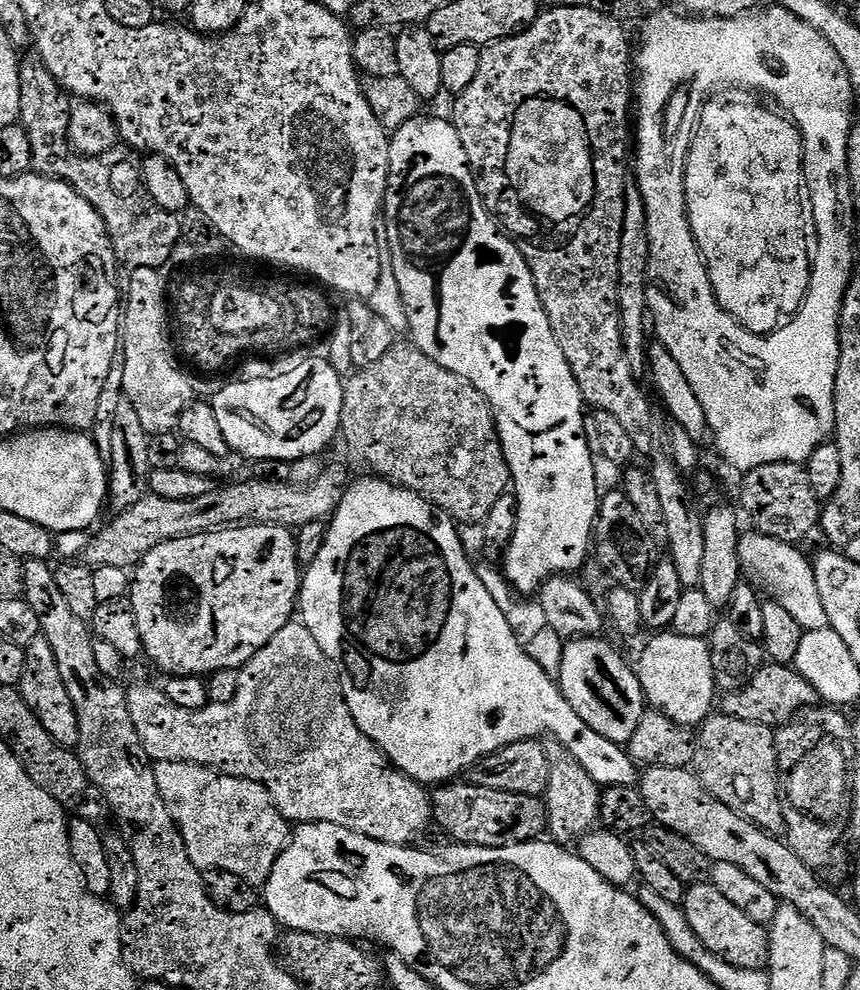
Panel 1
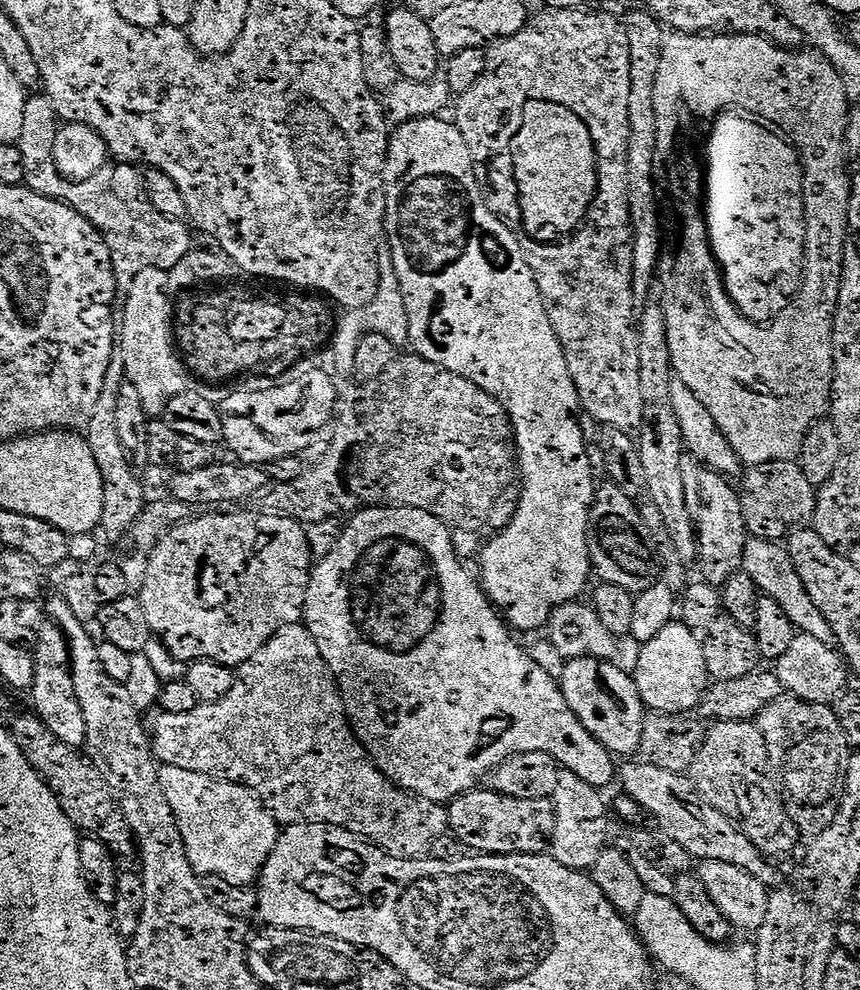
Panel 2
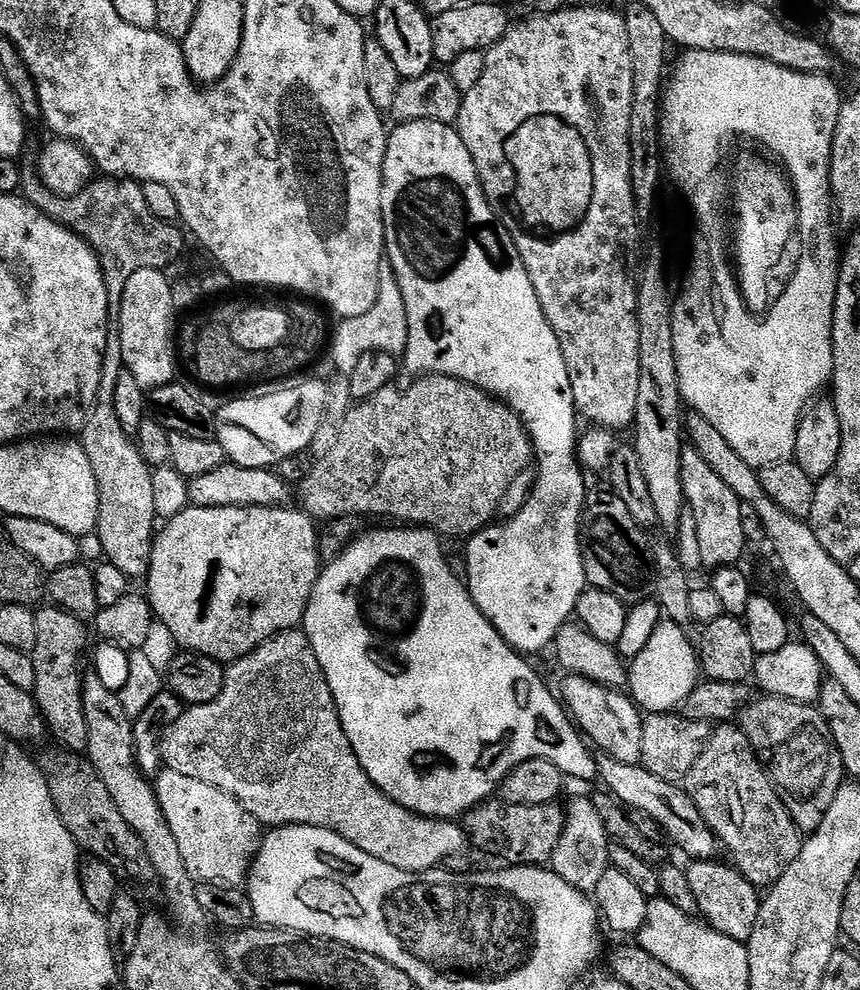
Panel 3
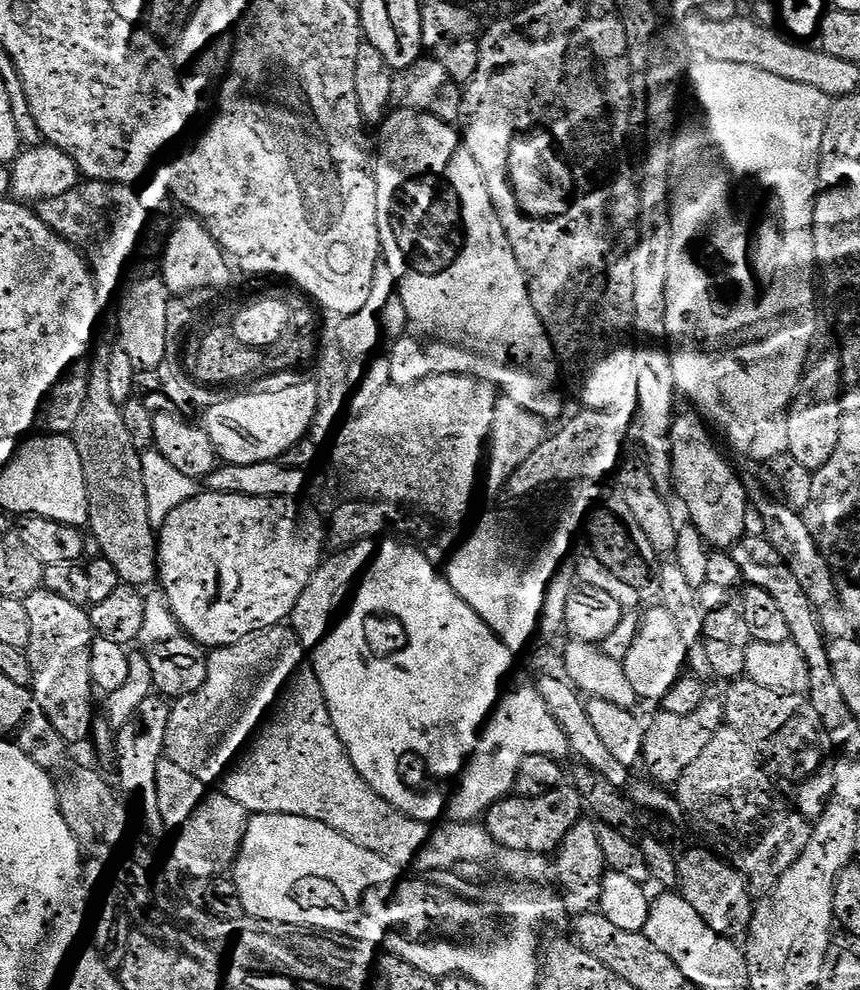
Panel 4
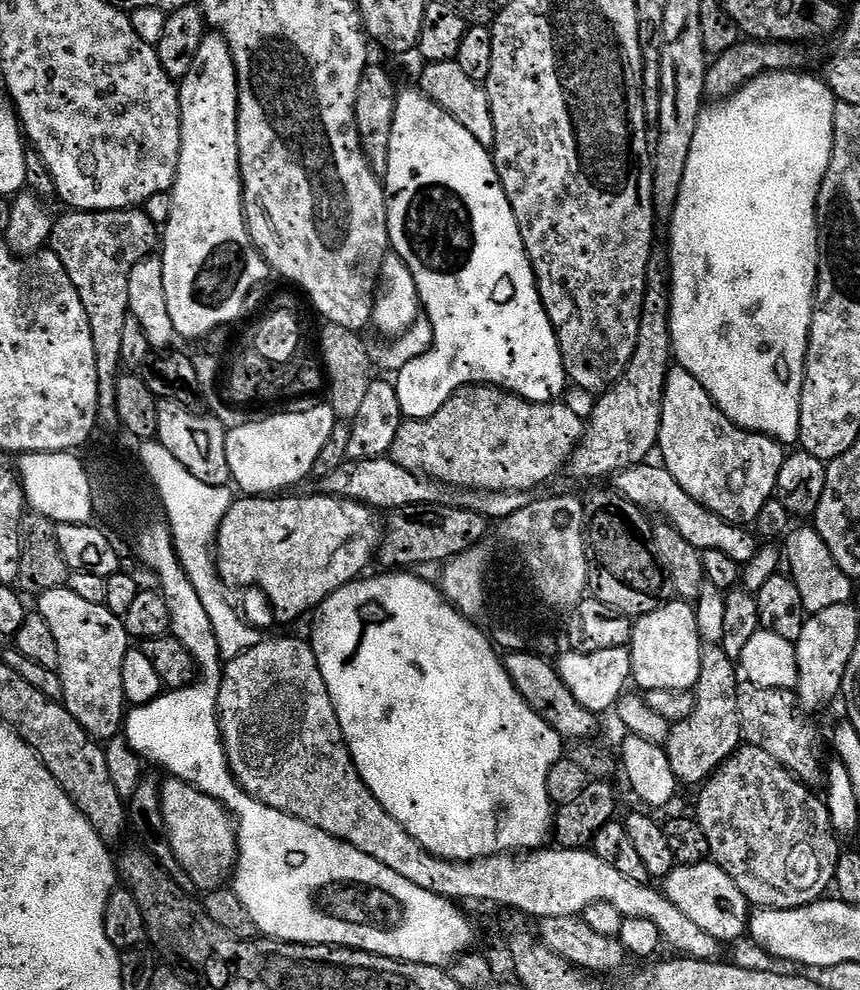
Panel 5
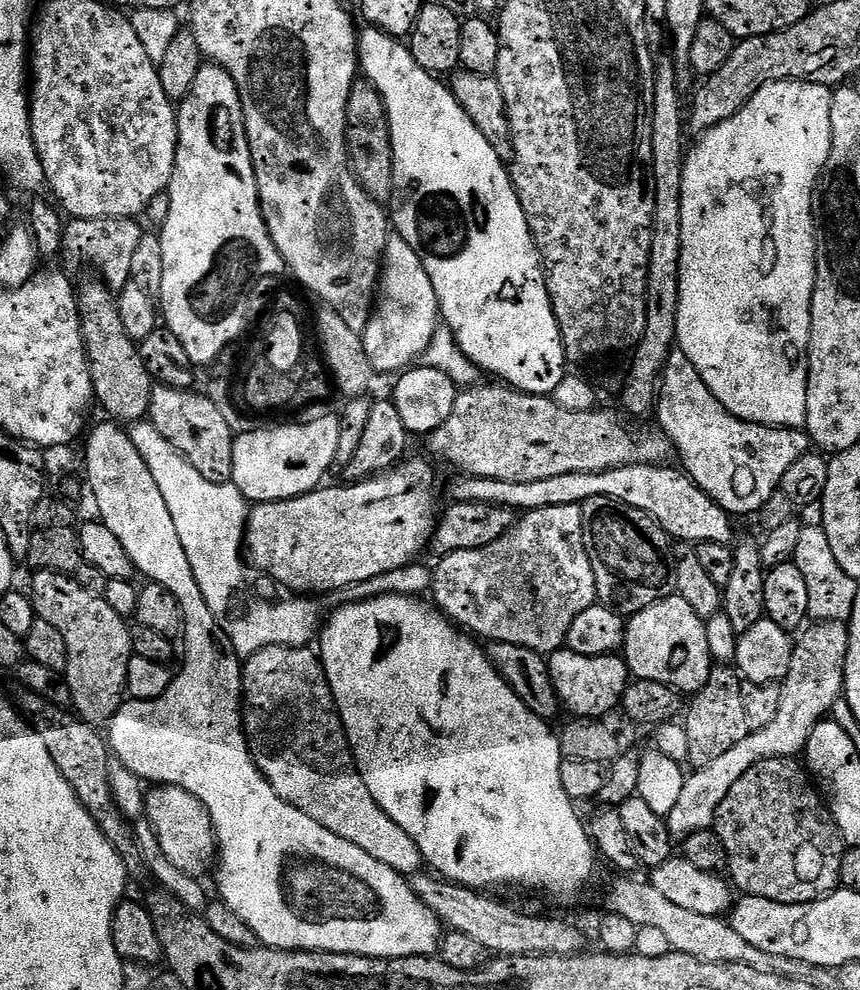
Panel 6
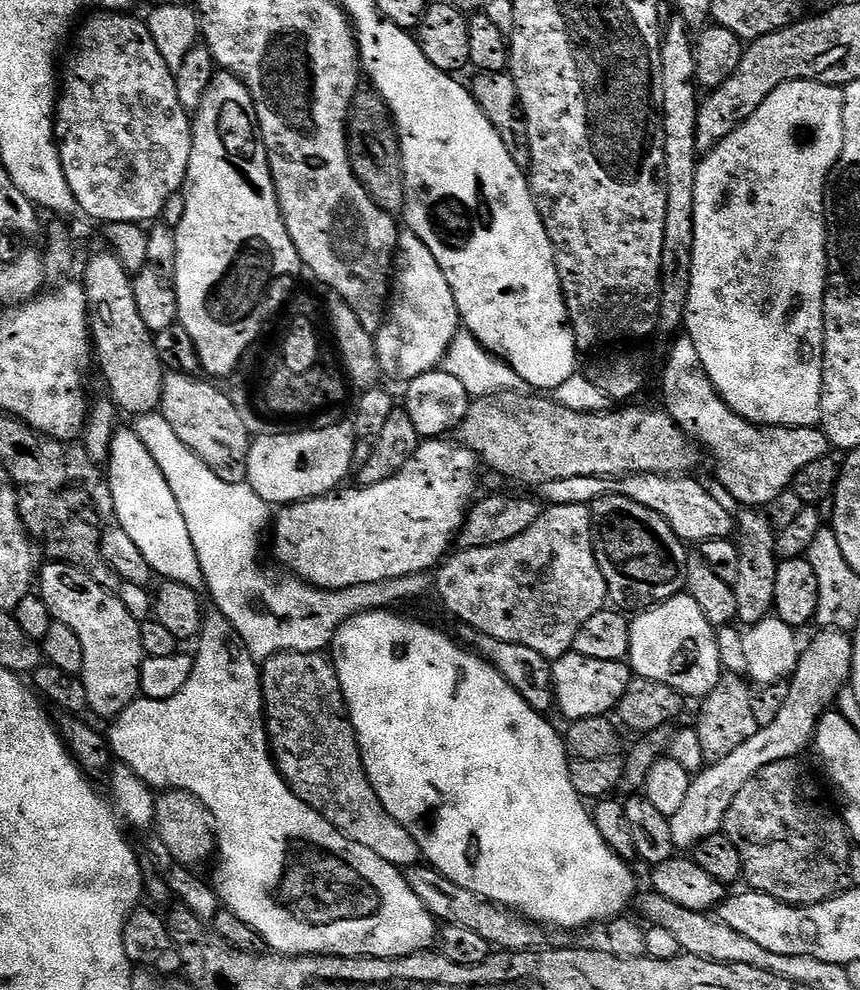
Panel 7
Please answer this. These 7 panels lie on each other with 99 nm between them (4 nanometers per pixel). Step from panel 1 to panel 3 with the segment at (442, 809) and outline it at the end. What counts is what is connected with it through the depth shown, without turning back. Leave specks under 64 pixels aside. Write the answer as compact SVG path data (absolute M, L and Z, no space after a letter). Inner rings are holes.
M489 798L467 812L462 827L471 847L473 844L492 856L501 856L504 859L501 861L512 866L544 866L551 861L558 838L562 838L566 812L560 807L559 803L526 806L507 804L503 798Z

